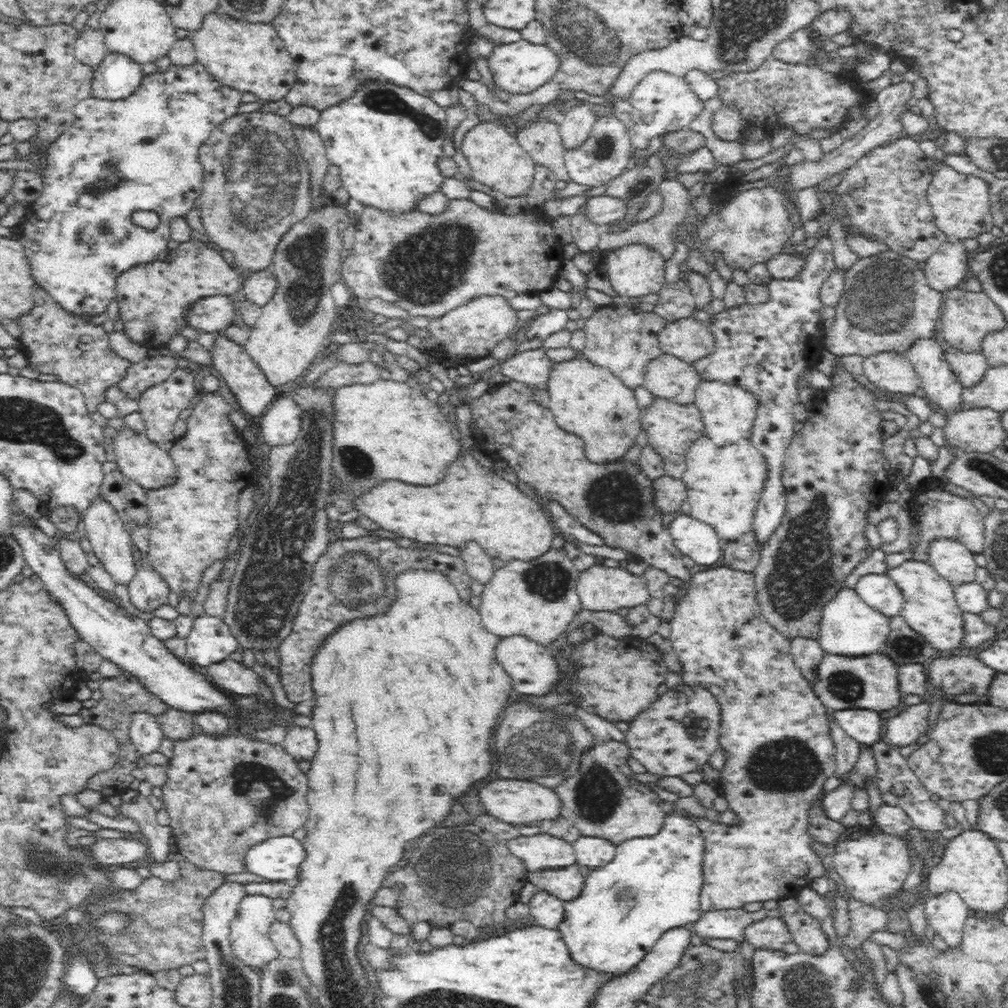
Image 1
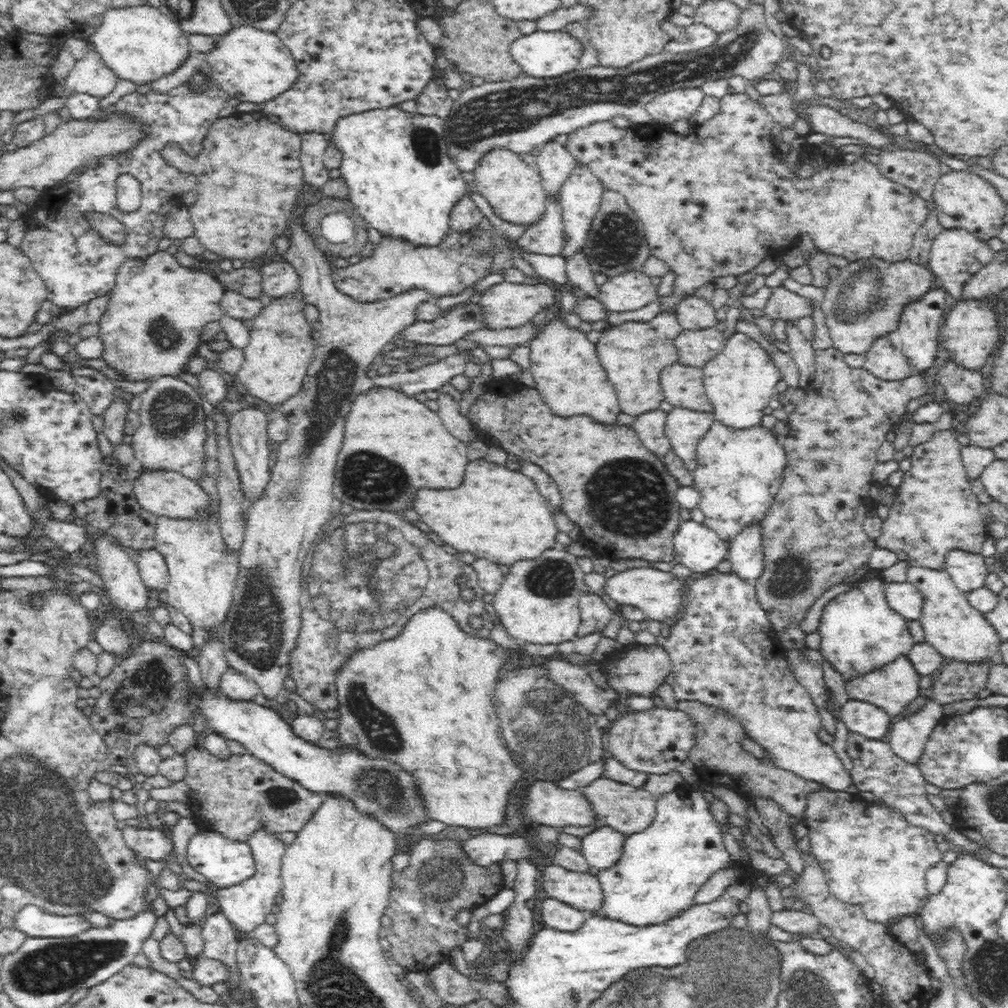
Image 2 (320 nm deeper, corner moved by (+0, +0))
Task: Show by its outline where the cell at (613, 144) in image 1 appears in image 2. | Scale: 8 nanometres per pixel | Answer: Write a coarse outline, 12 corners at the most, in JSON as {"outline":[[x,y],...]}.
{"outline":[[577,164],[558,196],[567,259],[582,249],[600,208],[604,183]]}

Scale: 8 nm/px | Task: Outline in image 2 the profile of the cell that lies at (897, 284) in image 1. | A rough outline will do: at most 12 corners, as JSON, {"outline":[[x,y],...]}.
{"outline":[[868,257],[821,304],[833,347],[866,354],[935,277]]}

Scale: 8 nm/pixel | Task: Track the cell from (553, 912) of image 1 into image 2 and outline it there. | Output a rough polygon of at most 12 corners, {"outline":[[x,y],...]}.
{"outline":[[552,897],[540,904],[540,920],[559,931],[579,929],[585,911]]}

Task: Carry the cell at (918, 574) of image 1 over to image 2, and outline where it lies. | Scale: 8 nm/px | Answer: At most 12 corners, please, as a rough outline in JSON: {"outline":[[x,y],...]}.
{"outline":[[913,565],[926,643],[943,657],[998,658],[1002,642],[945,570]]}

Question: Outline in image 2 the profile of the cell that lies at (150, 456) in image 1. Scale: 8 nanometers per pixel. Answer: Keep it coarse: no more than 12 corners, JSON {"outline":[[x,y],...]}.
{"outline":[[143,468],[138,505],[157,517],[197,517],[208,496],[181,472]]}

